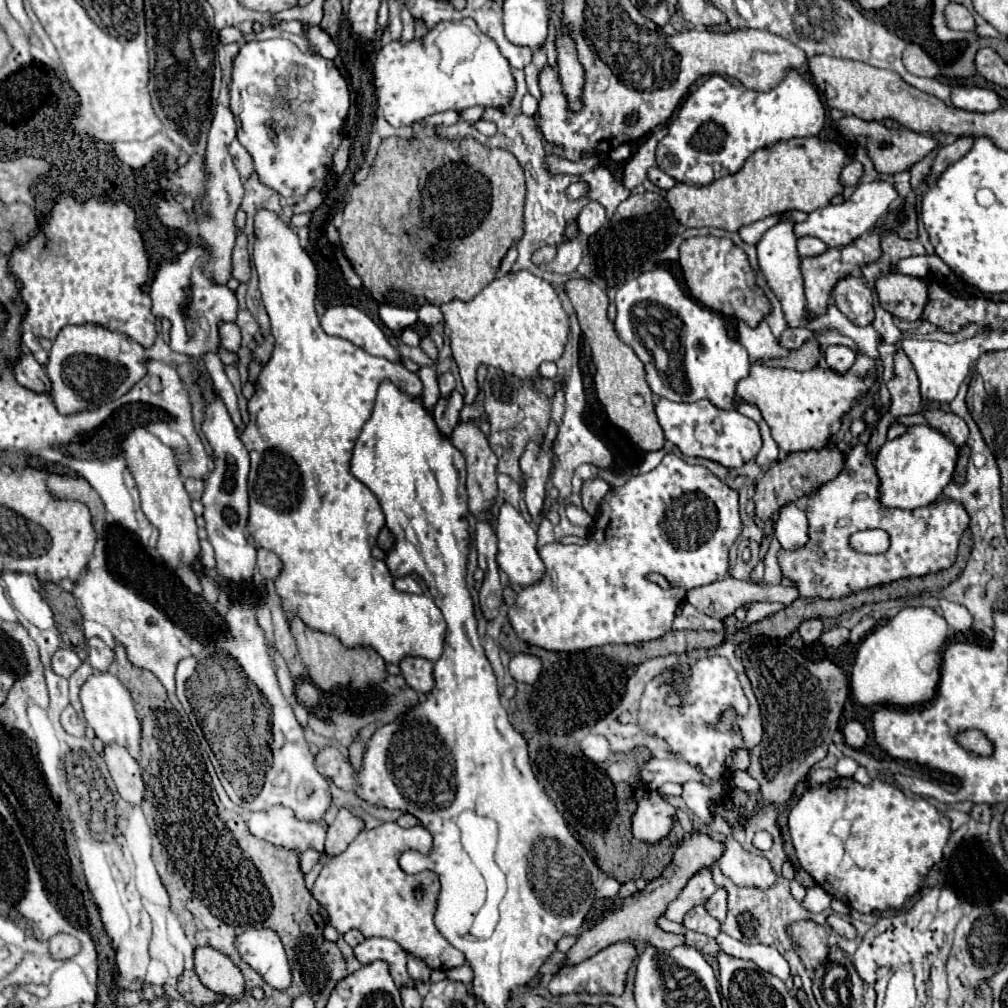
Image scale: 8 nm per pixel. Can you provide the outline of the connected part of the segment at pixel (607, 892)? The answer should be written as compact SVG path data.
M606 877L600 887L600 897L616 897L620 891L620 883L614 877Z

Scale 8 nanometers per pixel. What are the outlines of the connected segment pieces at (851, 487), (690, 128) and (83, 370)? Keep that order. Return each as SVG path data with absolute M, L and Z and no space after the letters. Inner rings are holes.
M866 445L852 447L840 475L808 497L806 515L810 521L810 541L800 551L780 551L778 555L784 575L796 581L802 597L838 599L840 595L894 579L936 573L954 563L960 537L970 521L964 507L946 499L912 511L882 507L872 463ZM840 519L850 519L850 523L838 527ZM862 529L884 529L892 541L890 549L882 555L858 555L858 551L850 547L850 535Z
M790 71L788 77L768 93L756 93L744 85L726 81L722 75L710 75L694 93L690 93L686 103L680 107L678 117L670 123L668 135L656 147L656 163L664 173L672 175L680 183L686 181L684 173L696 163L708 163L714 169L714 179L734 175L756 149L766 149L794 137L818 135L827 120L826 106L822 101L818 89L798 71Z
M92 323L64 327L54 339L46 363L46 375L52 383L50 397L62 415L82 409L96 409L128 393L130 387L146 375L144 363L144 347L124 333L116 333Z

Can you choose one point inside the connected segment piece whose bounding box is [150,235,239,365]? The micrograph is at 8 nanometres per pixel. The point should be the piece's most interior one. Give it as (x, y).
(196, 305)

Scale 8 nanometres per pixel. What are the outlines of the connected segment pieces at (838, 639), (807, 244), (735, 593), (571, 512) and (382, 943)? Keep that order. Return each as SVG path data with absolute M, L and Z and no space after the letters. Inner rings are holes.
M830 629L830 631L824 631L818 641L824 643L824 645L842 645L842 643L846 643L846 629Z
M800 237L798 239L798 253L802 257L808 257L808 255L820 255L828 249L828 245L816 237Z
M724 577L702 587L694 587L686 593L686 601L712 619L724 619L738 607L764 599L790 605L796 599L796 587L758 585L750 581L738 581L734 577Z
M572 505L566 507L566 517L568 517L574 525L582 525L582 527L590 527L592 521L594 521L584 509L578 509L578 507L572 507Z
M364 939L360 945L354 947L354 957L362 963L368 965L376 959L388 963L390 977L398 987L412 983L412 979L406 973L406 951L400 949L396 941L390 939Z

